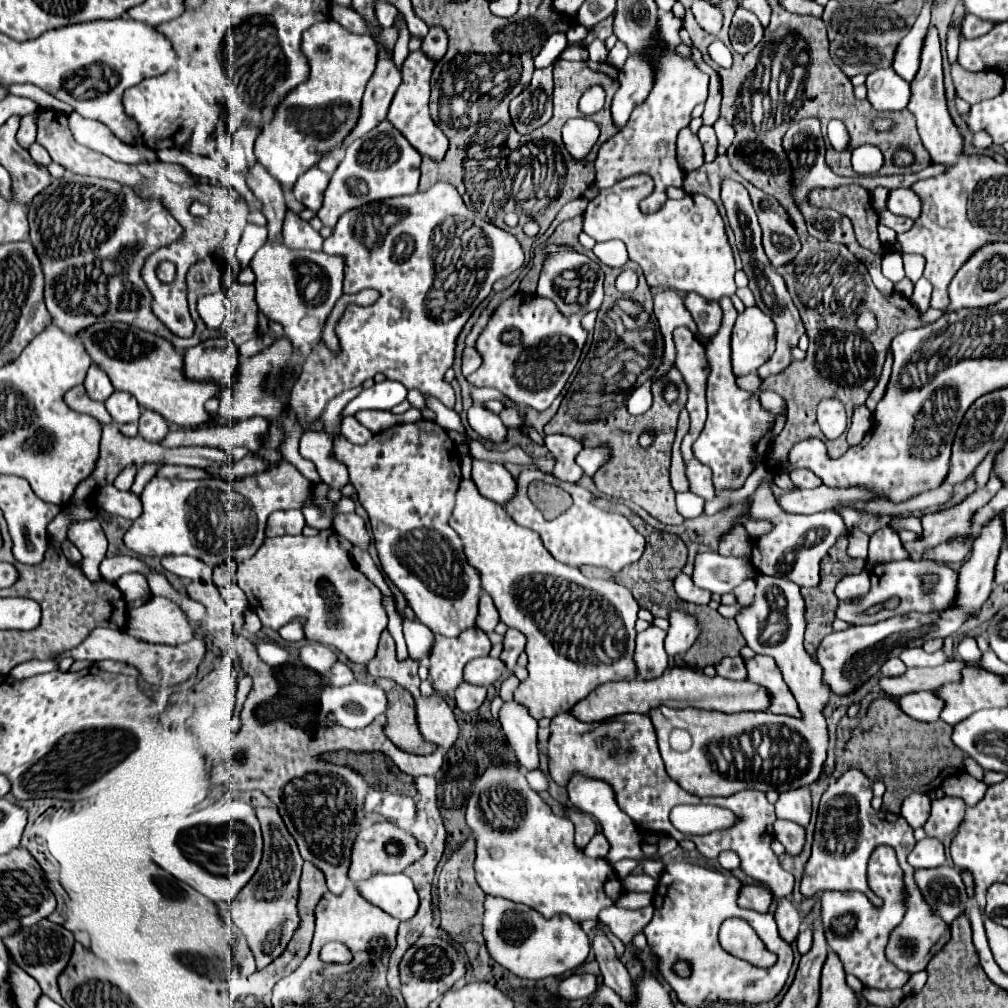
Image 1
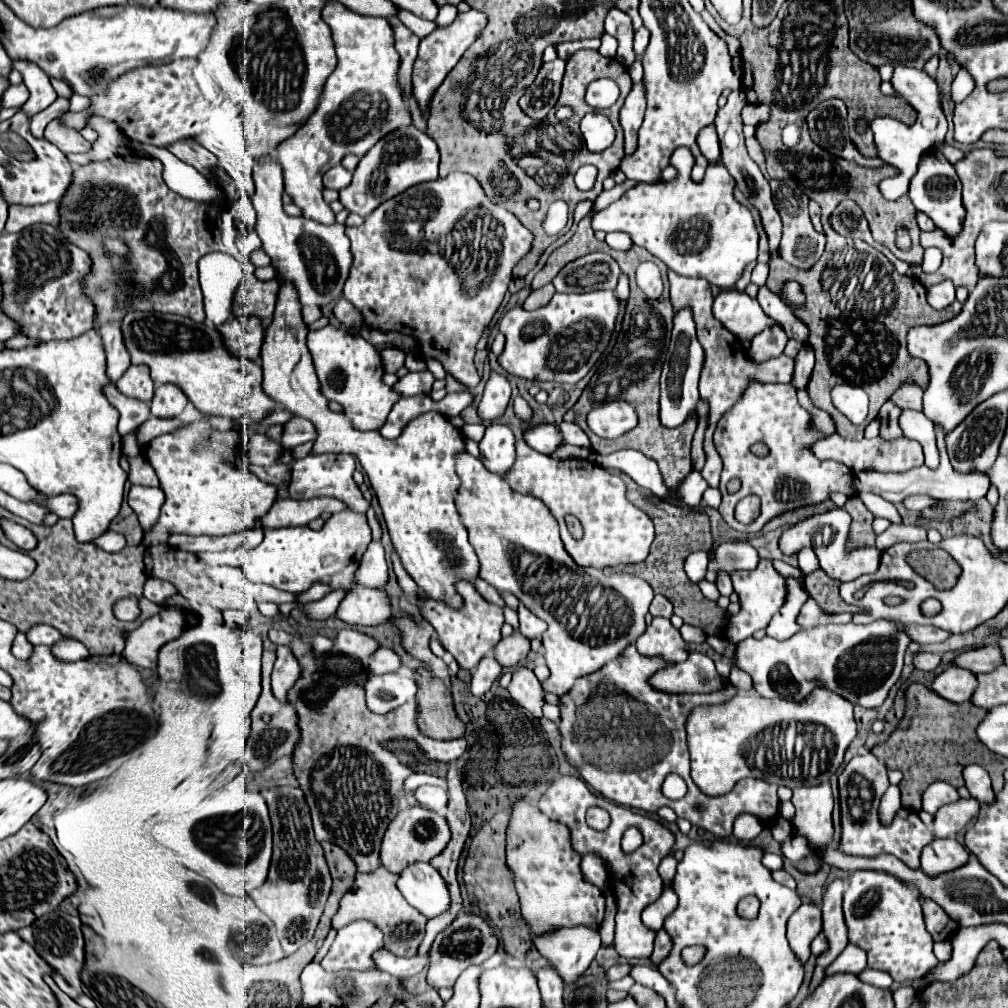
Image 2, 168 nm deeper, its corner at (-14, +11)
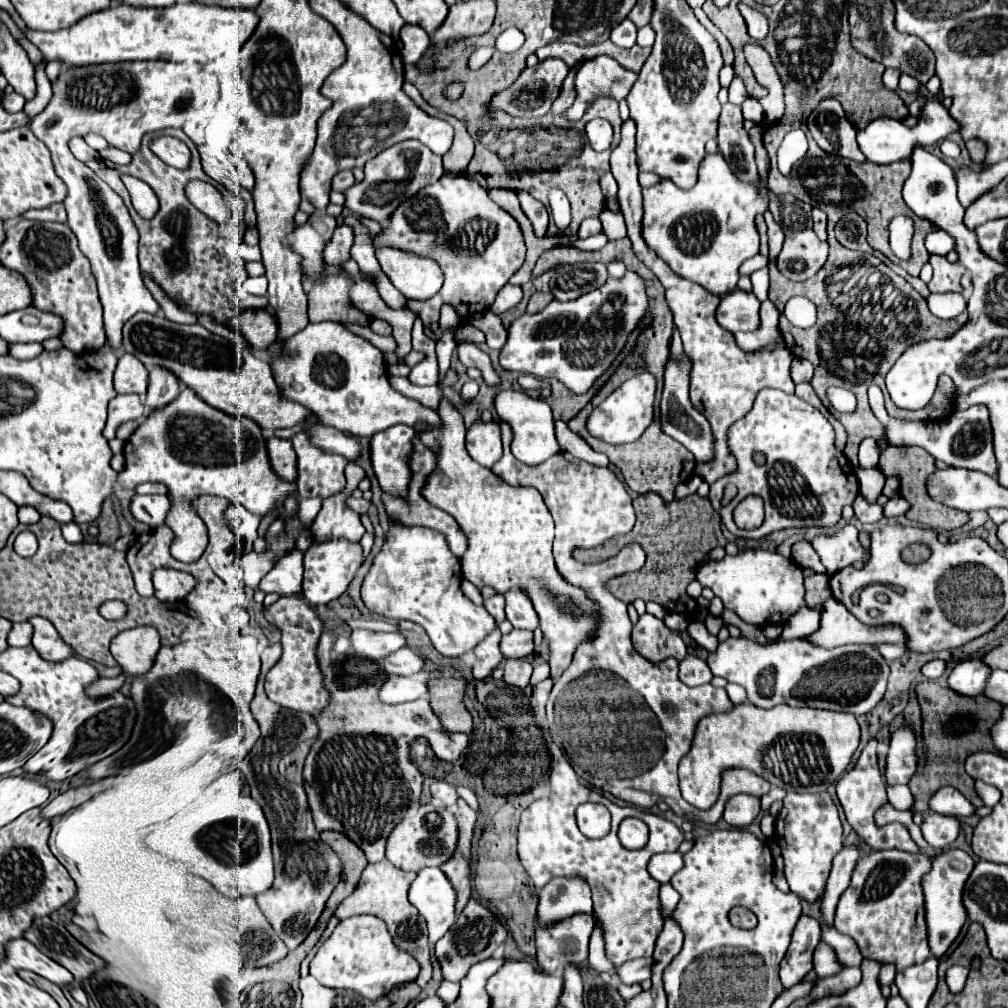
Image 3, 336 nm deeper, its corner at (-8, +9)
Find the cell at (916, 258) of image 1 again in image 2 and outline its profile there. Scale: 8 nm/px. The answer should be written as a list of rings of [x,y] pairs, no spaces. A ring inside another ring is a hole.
[[[932,247],[932,249],[924,251],[924,263],[922,263],[922,271],[924,273],[934,273],[940,267],[940,263],[942,263],[940,249]]]

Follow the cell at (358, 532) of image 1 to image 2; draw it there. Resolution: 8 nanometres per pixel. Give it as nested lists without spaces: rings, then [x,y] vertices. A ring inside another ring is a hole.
[[[322,453],[322,455],[308,455],[306,459],[294,463],[292,467],[292,483],[288,487],[292,499],[314,499],[314,497],[336,497],[344,501],[352,511],[364,513],[370,503],[362,497],[362,491],[352,479],[356,469],[356,459],[344,453]]]

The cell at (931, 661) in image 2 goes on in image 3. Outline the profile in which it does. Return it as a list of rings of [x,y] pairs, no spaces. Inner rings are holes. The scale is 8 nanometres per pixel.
[[[932,659],[922,667],[922,675],[926,679],[940,679],[944,675],[944,671],[946,671],[946,661],[942,661],[942,659]]]

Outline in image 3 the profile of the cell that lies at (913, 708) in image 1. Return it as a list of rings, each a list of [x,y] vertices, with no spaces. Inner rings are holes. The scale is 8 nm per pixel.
[[[978,659],[960,661],[948,677],[948,687],[958,695],[976,697],[978,693],[982,693],[982,687],[986,685],[988,675],[990,675],[990,669],[986,669],[982,661]]]

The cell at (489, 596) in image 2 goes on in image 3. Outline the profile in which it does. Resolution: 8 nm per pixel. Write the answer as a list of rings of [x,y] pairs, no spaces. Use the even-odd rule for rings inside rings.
[[[462,581],[462,591],[464,591],[464,595],[472,601],[472,603],[476,603],[476,605],[482,605],[484,603],[484,599],[482,599],[482,593],[480,593],[480,589],[478,587],[474,587],[470,581]]]

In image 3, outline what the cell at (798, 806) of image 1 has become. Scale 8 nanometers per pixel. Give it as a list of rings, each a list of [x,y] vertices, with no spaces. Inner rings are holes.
[[[788,793],[784,809],[776,817],[776,843],[782,847],[786,863],[786,879],[790,891],[806,901],[814,901],[822,895],[826,877],[834,855],[842,849],[842,825],[838,819],[836,805],[830,795],[824,793]]]

